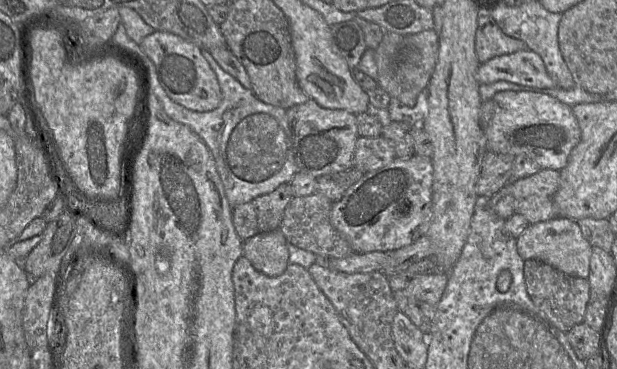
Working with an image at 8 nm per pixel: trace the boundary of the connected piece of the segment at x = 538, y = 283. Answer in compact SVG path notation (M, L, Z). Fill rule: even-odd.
M525 260L524 279L529 297L550 326L568 332L583 323L590 298L588 279L567 275L538 260Z

